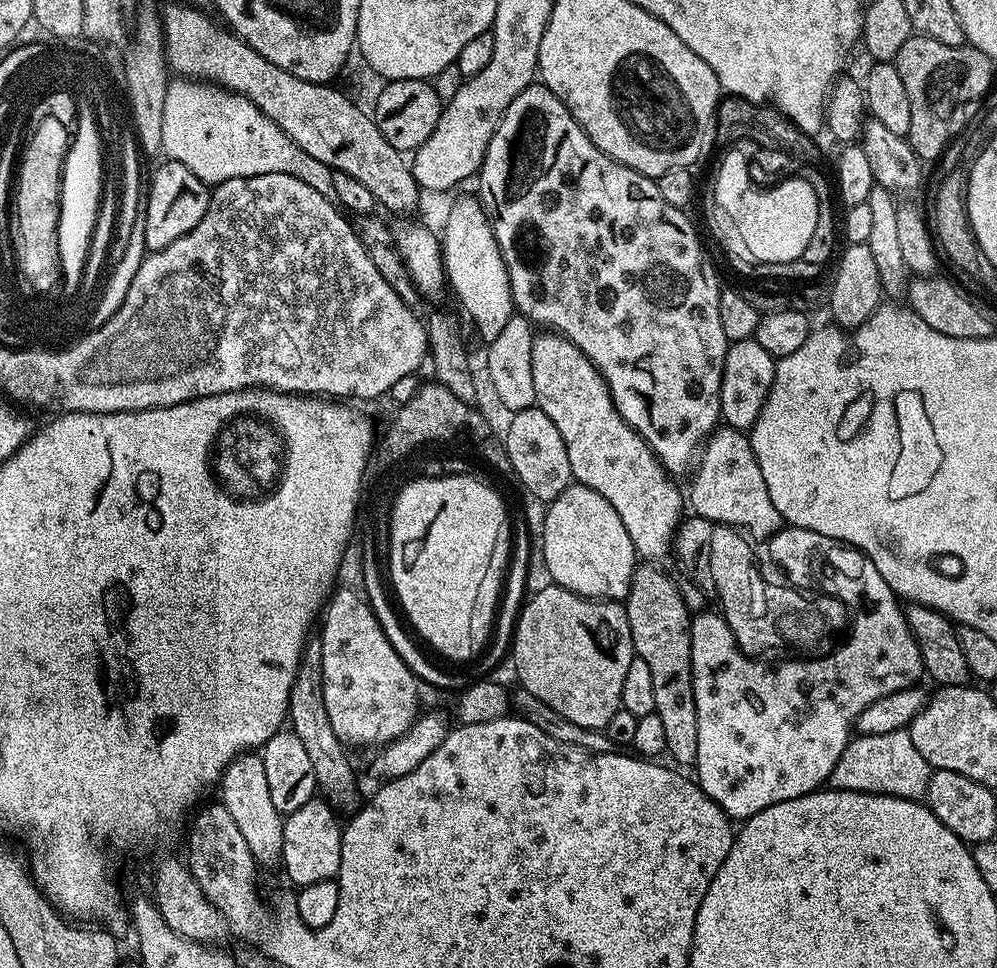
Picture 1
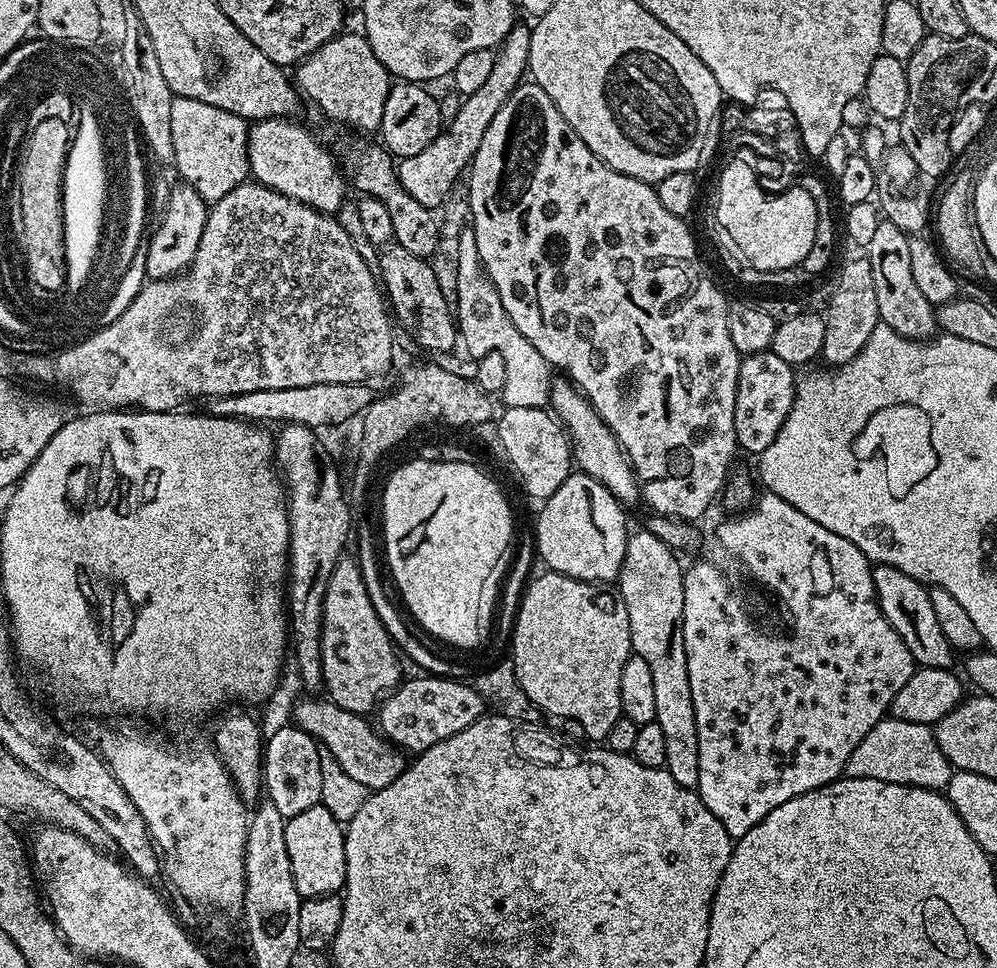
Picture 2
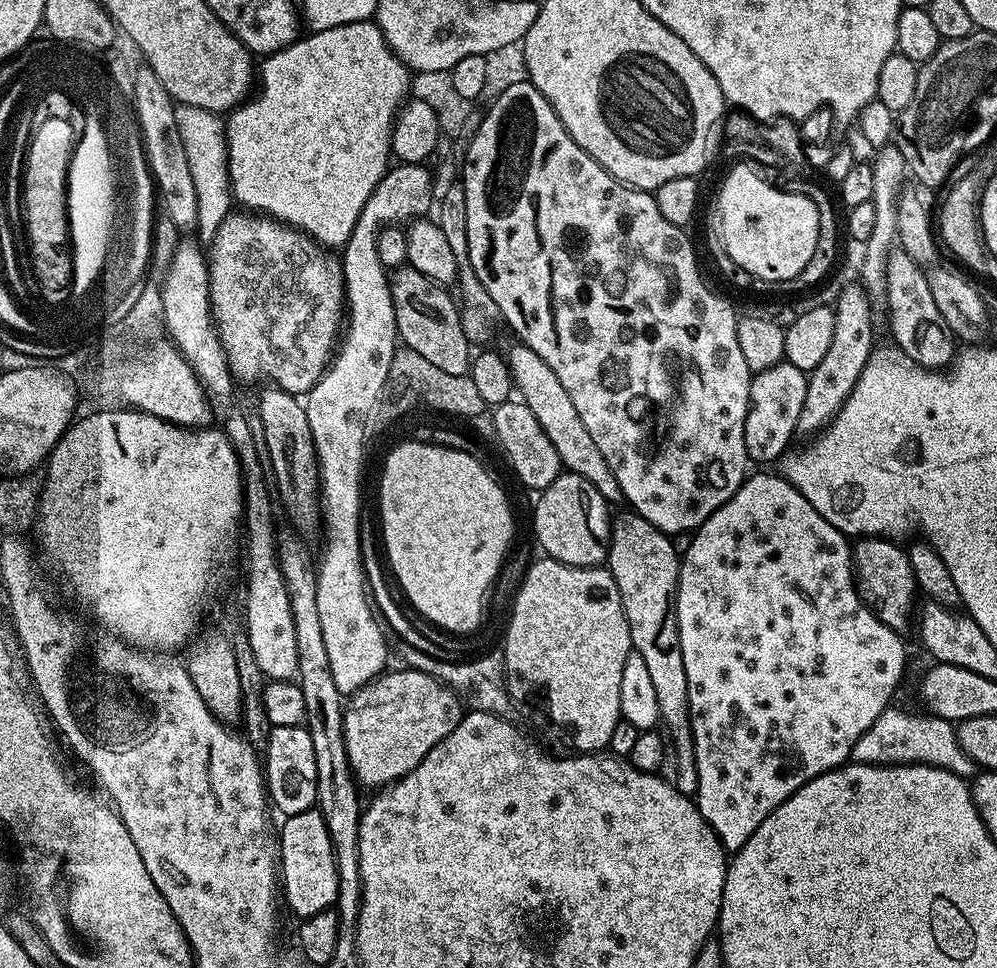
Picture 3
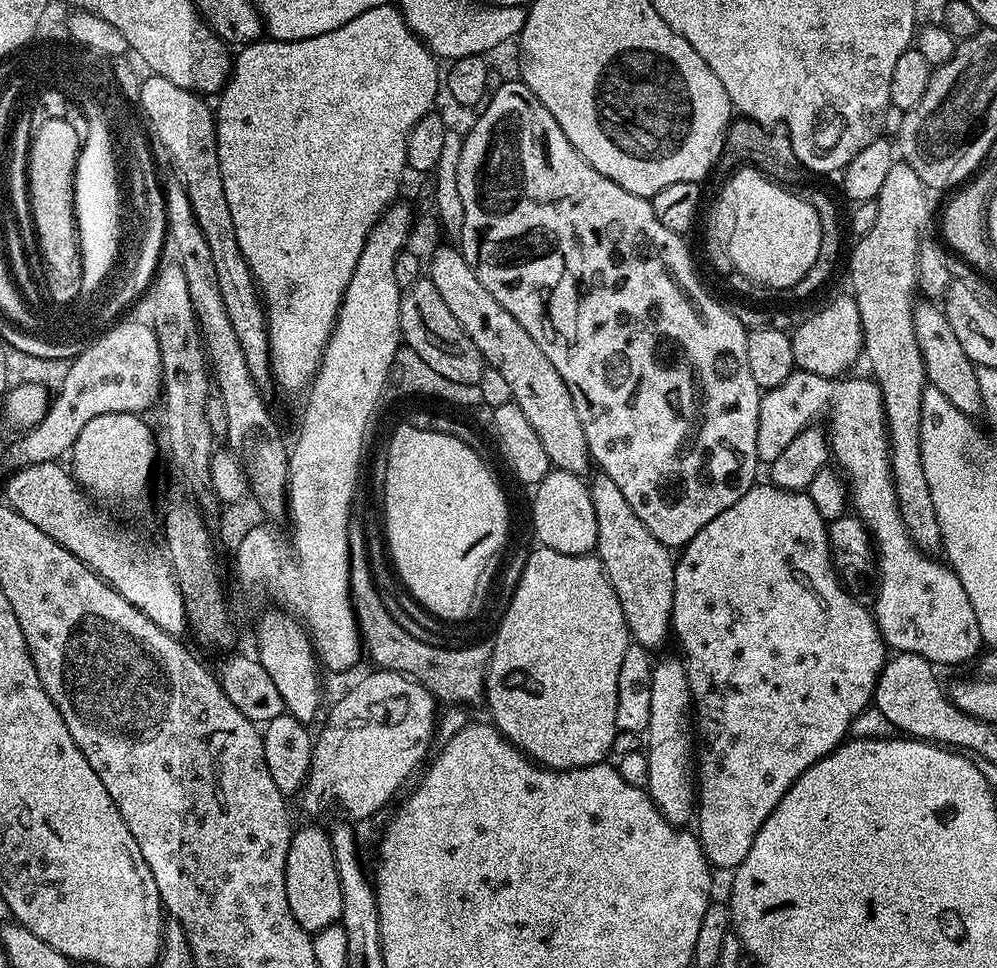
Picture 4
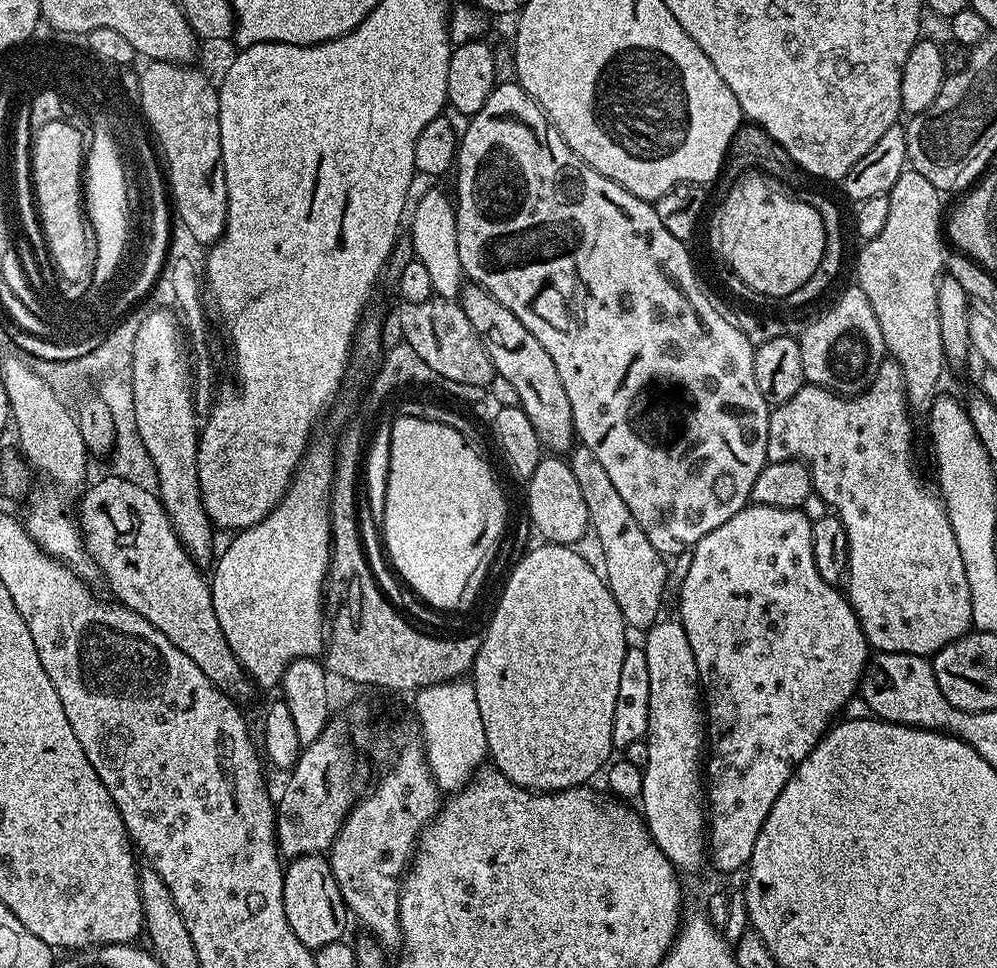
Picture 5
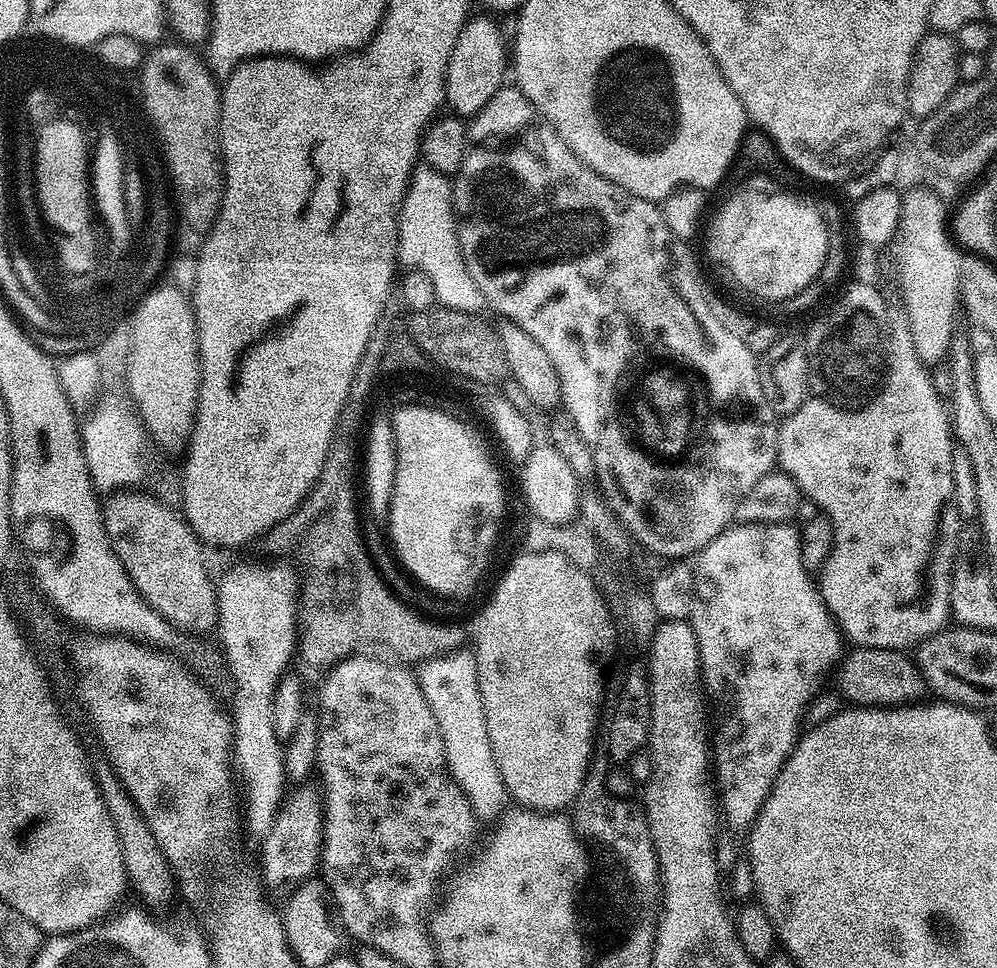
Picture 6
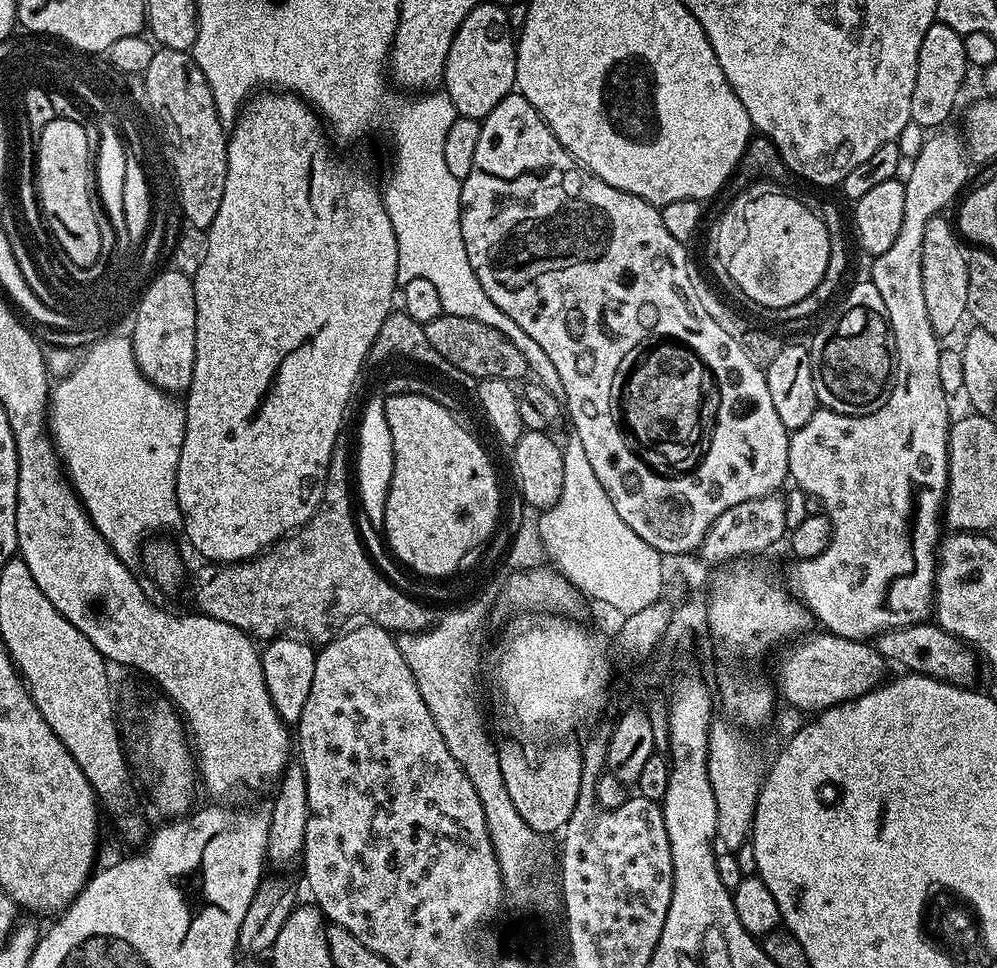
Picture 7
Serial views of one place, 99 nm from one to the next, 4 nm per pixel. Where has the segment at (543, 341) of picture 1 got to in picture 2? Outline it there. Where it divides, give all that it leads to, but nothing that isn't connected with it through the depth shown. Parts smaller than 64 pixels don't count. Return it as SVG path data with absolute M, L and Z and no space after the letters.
M558 378L551 381L550 408L557 420L564 425L564 431L572 442L572 454L577 469L590 478L602 482L610 494L625 506L631 506L635 500L641 499L640 489L636 478L636 471L624 453L624 447L620 444L617 433L606 426L606 422L594 410L592 403L587 400L584 393L567 378Z

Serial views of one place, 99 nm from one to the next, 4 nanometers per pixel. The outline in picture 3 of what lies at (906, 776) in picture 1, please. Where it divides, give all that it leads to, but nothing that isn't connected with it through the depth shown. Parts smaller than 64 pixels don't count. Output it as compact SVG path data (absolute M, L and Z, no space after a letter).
M889 706L878 716L877 722L856 740L852 747L851 759L859 764L913 764L933 765L935 768L950 770L964 779L973 777L978 766L957 742L955 725L946 719L923 714L910 714L897 706Z

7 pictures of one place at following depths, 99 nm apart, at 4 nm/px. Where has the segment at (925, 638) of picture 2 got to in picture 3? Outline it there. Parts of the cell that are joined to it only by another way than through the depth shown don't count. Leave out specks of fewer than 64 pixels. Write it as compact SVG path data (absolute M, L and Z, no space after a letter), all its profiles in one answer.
M865 536L857 539L852 548L852 574L860 601L867 604L883 624L890 626L895 632L904 634L907 633L907 628L911 624L913 627L914 624L918 589L907 551L903 547L899 548L894 541L895 539L883 536Z

